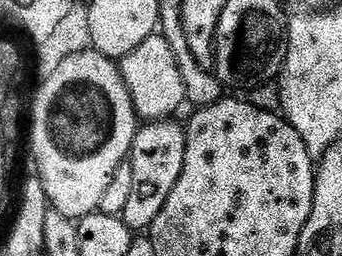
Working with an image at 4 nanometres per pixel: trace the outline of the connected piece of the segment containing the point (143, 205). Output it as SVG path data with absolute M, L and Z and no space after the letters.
M149 121L138 130L133 147L129 150L128 163L131 165L131 194L127 200L127 209L123 209L121 218L134 233L144 232L159 217L159 209L171 197L179 173L183 173L185 156L185 129L177 121Z

